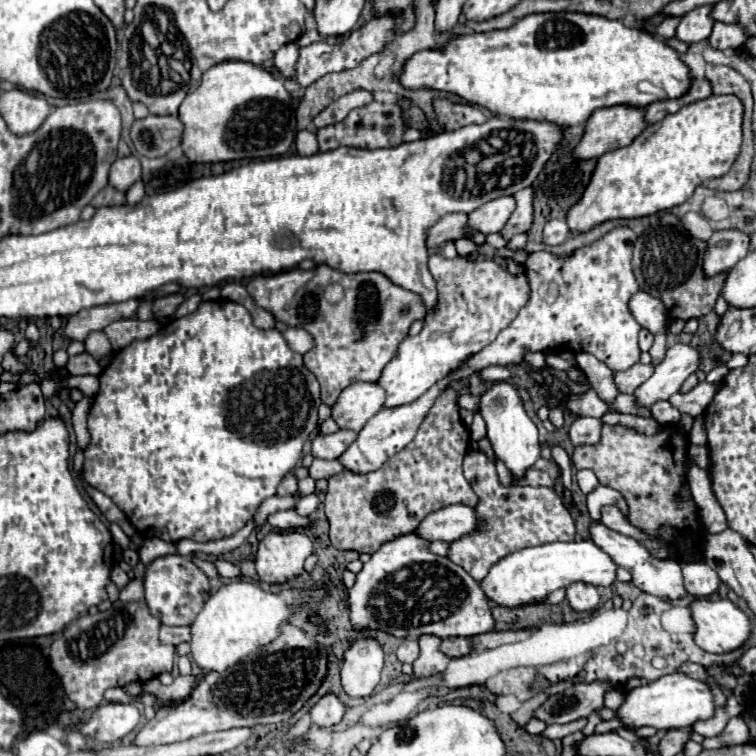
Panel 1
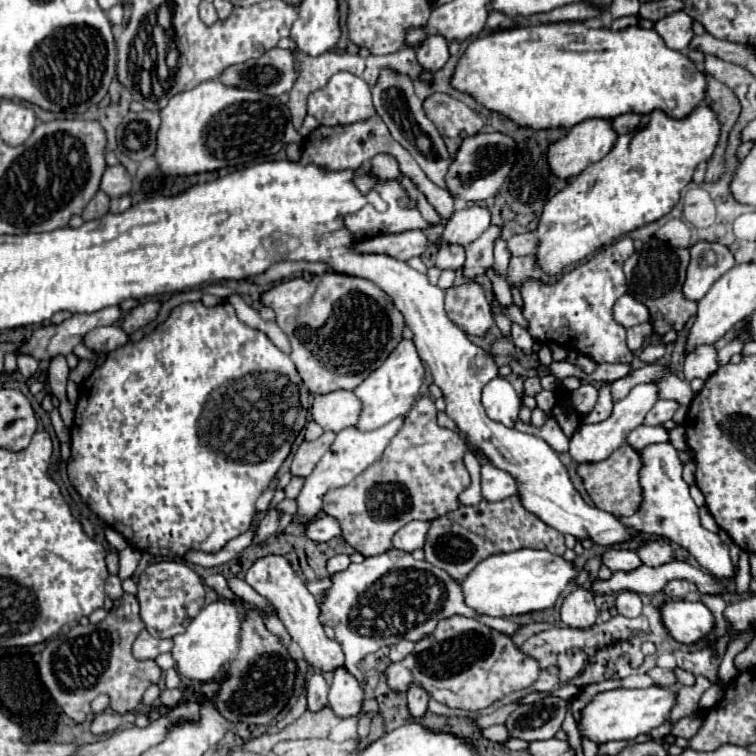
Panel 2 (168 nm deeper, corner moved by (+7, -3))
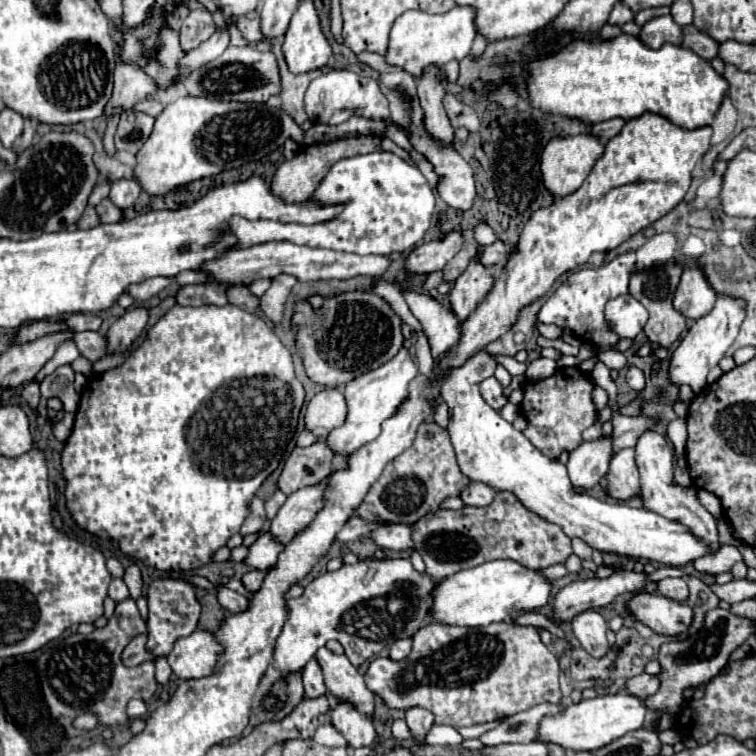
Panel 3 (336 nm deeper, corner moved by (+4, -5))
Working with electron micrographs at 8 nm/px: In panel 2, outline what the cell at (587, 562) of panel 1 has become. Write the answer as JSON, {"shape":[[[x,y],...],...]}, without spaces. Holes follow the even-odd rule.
{"shape":[[[517,549],[511,553],[491,555],[489,559],[481,561],[461,583],[465,603],[473,607],[481,615],[491,617],[509,617],[531,613],[539,609],[549,609],[555,605],[561,591],[569,585],[569,581],[577,579],[579,569],[575,561],[565,561],[563,557],[539,551],[539,549]]]}

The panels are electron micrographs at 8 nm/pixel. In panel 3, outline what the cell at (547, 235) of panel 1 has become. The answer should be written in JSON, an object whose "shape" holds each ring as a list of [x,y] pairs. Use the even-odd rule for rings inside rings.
{"shape":[[[494,241],[488,247],[480,247],[476,253],[480,257],[480,263],[486,265],[486,267],[494,265],[494,263],[506,263],[508,257],[510,257],[510,253],[508,253],[508,249],[502,241]]]}

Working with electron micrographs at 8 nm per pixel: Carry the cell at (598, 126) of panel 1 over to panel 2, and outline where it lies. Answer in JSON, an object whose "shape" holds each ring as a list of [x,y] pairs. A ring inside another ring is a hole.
{"shape":[[[585,119],[581,123],[577,123],[561,141],[553,143],[549,147],[549,155],[547,155],[547,161],[553,169],[553,173],[557,177],[563,177],[563,179],[569,179],[569,177],[575,177],[579,175],[587,165],[591,163],[597,163],[601,161],[615,145],[617,141],[617,131],[613,129],[611,125],[611,119]]]}

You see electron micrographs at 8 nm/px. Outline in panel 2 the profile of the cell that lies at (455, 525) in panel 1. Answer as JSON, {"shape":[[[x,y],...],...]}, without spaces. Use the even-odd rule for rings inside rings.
{"shape":[[[409,521],[393,537],[393,547],[407,551],[407,553],[411,553],[415,549],[423,549],[423,545],[427,541],[429,527],[431,527],[431,521]]]}

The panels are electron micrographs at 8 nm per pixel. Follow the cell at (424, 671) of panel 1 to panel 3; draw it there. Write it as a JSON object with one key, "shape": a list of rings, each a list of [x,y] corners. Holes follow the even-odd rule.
{"shape":[[[408,709],[406,711],[406,725],[412,733],[412,739],[418,743],[418,745],[426,745],[426,735],[432,727],[432,713],[428,713],[426,709]]]}

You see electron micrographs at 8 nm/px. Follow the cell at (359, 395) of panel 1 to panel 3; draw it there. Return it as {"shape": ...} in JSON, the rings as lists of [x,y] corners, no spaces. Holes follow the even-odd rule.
{"shape":[[[324,389],[316,393],[304,415],[304,425],[316,437],[324,437],[334,427],[340,427],[346,421],[346,401],[340,389]]]}

